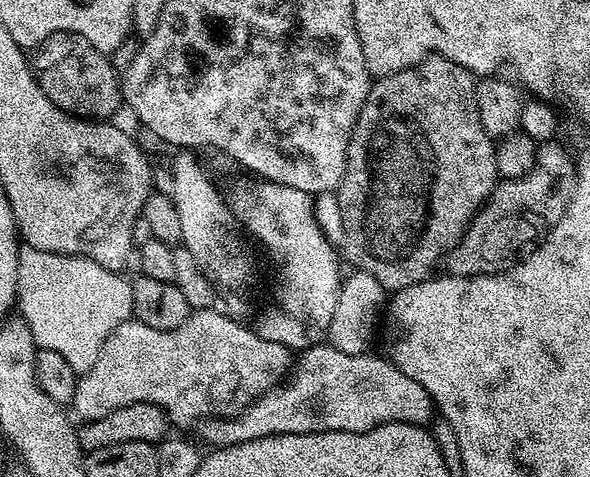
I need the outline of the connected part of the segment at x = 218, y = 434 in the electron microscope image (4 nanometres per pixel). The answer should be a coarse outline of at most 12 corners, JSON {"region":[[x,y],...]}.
{"region":[[327,343],[240,413],[212,449],[270,435],[427,426],[434,406],[387,356]]}

